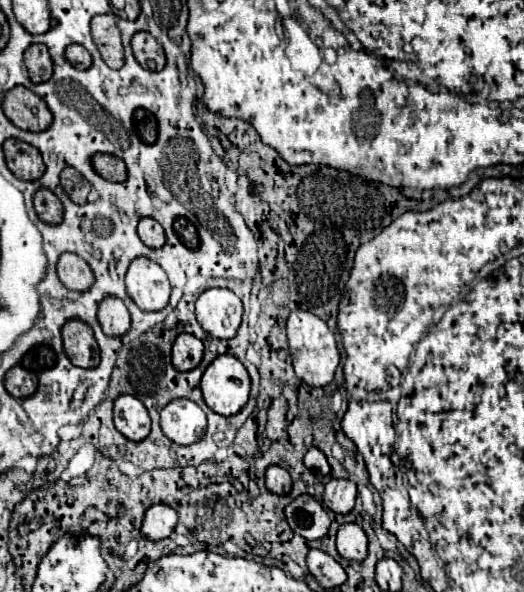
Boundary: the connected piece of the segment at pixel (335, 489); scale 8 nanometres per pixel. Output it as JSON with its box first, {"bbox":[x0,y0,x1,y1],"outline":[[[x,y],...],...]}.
{"bbox":[322,479,356,513],"outline":[[[330,479],[324,487],[322,503],[334,513],[350,513],[356,501],[356,485],[350,479]]]}

